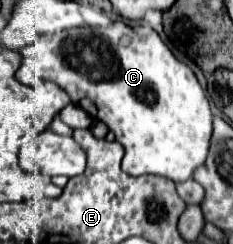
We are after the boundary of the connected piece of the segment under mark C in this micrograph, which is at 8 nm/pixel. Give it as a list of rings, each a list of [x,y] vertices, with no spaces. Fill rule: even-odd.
[[[114,21],[108,27],[72,27],[56,31],[46,41],[34,41],[20,49],[22,65],[16,71],[20,83],[28,83],[28,77],[40,77],[62,87],[74,105],[88,111],[92,117],[96,113],[98,121],[104,121],[108,129],[116,135],[116,141],[124,147],[122,171],[128,175],[166,175],[172,181],[190,179],[194,167],[200,167],[206,161],[210,131],[212,131],[212,111],[208,97],[204,95],[192,69],[178,61],[172,51],[162,43],[158,33],[142,25],[124,25]]]

